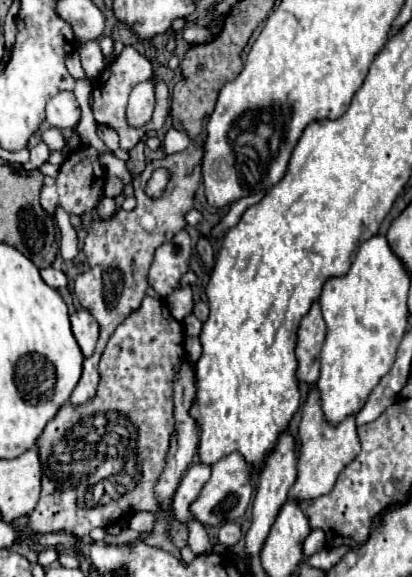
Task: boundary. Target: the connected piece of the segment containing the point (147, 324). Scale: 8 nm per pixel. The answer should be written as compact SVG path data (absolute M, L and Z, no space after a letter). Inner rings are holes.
M145 297L141 307L131 311L127 319L115 329L111 335L101 363L99 363L99 387L97 395L81 405L65 403L55 419L51 419L37 441L43 479L41 479L41 499L37 507L29 515L29 527L35 533L51 533L51 531L67 531L77 537L85 537L95 527L111 527L123 519L127 513L135 511L159 511L159 501L155 499L155 483L167 465L169 441L175 431L175 415L173 415L173 379L175 371L183 365L185 349L183 349L183 325L177 319L171 319L165 301L157 297ZM119 473L135 473L135 487L129 489L119 499L109 501L101 507L85 507L85 493L97 481L109 479Z

